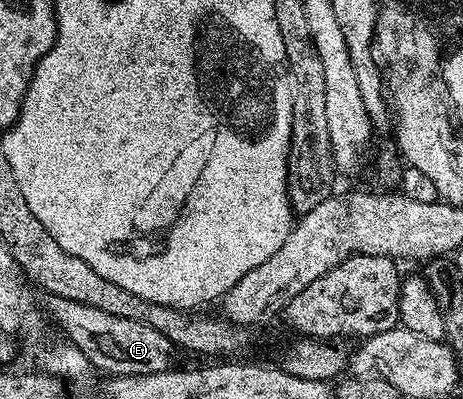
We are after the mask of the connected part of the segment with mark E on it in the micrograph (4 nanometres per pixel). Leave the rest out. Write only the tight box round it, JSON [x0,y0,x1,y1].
[39,291,174,376]

